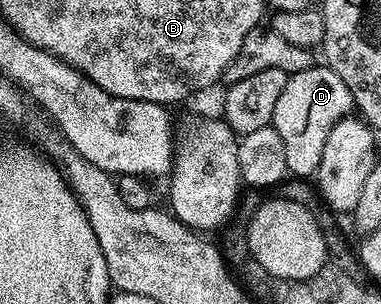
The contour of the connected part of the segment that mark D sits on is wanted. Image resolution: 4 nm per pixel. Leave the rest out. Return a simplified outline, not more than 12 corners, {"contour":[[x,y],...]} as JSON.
{"contour":[[330,66],[289,76],[271,124],[290,175],[316,175],[351,92]]}

